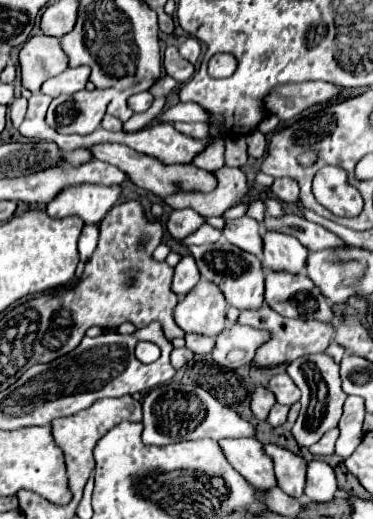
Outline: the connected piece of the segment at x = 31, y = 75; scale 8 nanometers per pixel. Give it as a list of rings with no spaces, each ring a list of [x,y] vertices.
[[[35,35],[19,51],[19,63],[23,87],[37,93],[49,77],[63,73],[69,61],[57,37]]]

